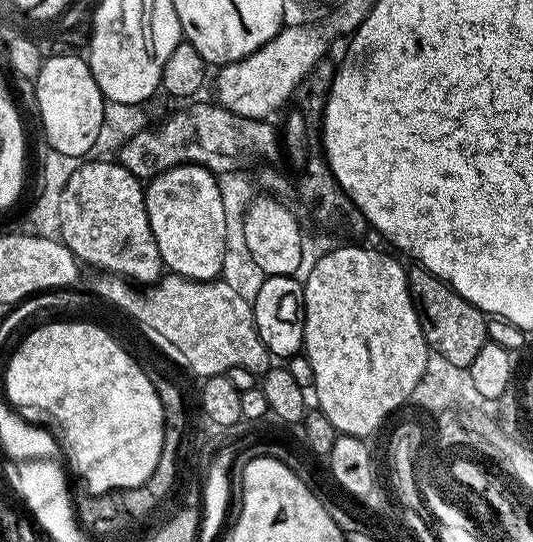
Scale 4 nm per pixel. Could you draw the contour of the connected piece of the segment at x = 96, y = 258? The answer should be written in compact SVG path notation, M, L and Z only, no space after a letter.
M93 159L82 161L64 186L60 197L60 241L83 264L91 263L94 269L113 271L115 275L121 275L135 284L149 285L163 274L164 264L156 237L152 237L143 180L137 179L117 161L109 163L106 159Z

